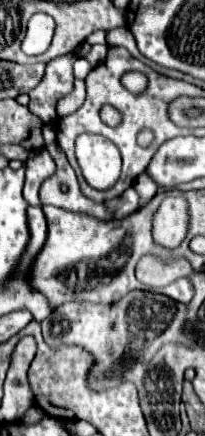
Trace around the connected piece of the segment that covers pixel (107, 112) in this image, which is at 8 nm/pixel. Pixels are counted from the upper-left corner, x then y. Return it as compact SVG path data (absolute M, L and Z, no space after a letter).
M103 106L103 108L101 108L101 120L103 120L107 126L119 126L121 114L119 114L119 110L115 110L113 106Z

